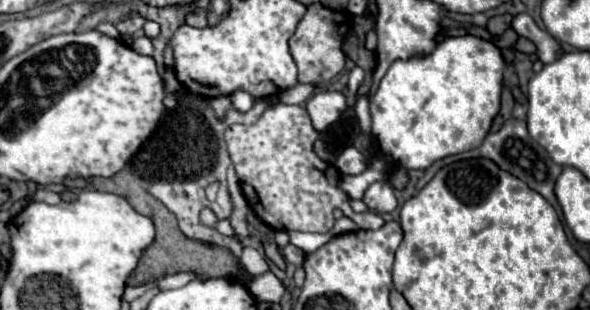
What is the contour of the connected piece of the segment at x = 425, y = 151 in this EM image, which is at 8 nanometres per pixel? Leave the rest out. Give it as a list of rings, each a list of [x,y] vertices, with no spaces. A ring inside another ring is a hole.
[[[476,35],[448,37],[422,59],[398,59],[390,65],[388,73],[378,85],[376,95],[370,101],[372,135],[378,139],[380,149],[384,153],[388,151],[392,159],[406,169],[428,169],[434,161],[476,149],[482,145],[482,137],[486,137],[494,117],[500,111],[504,69],[506,63],[502,51],[494,43]]]

